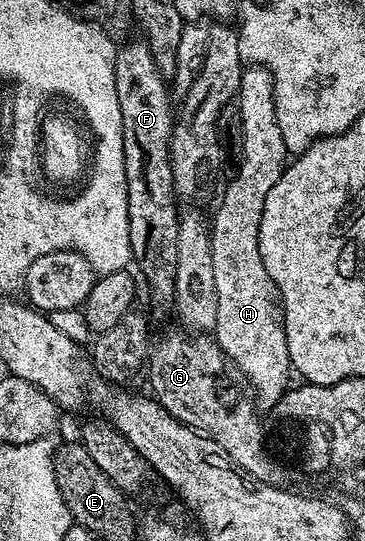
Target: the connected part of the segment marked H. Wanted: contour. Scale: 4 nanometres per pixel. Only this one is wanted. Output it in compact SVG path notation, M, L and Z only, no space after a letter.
M246 66L241 72L241 89L237 92L235 102L241 110L243 125L241 167L232 176L233 180L213 215L213 221L211 219L211 256L218 297L215 338L225 358L251 388L256 402L262 408L273 409L290 390L291 366L281 292L277 290L275 281L271 281L271 273L267 273L267 265L263 265L263 257L259 253L259 225L263 217L263 205L267 201L267 193L271 193L275 181L279 181L287 166L287 152L277 120L271 72L266 67Z

